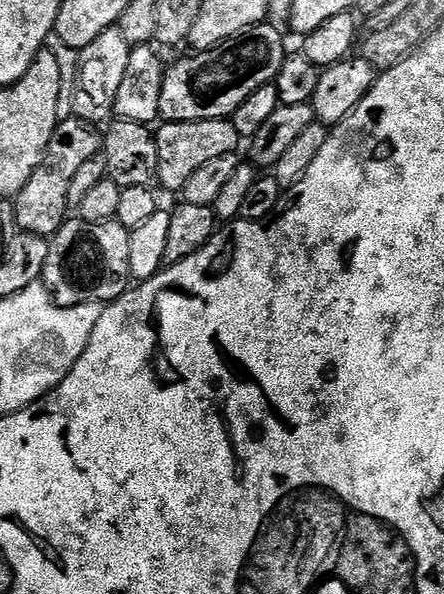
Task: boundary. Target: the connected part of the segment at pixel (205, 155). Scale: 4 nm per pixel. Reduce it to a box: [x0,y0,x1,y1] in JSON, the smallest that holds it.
[155,118,241,192]

